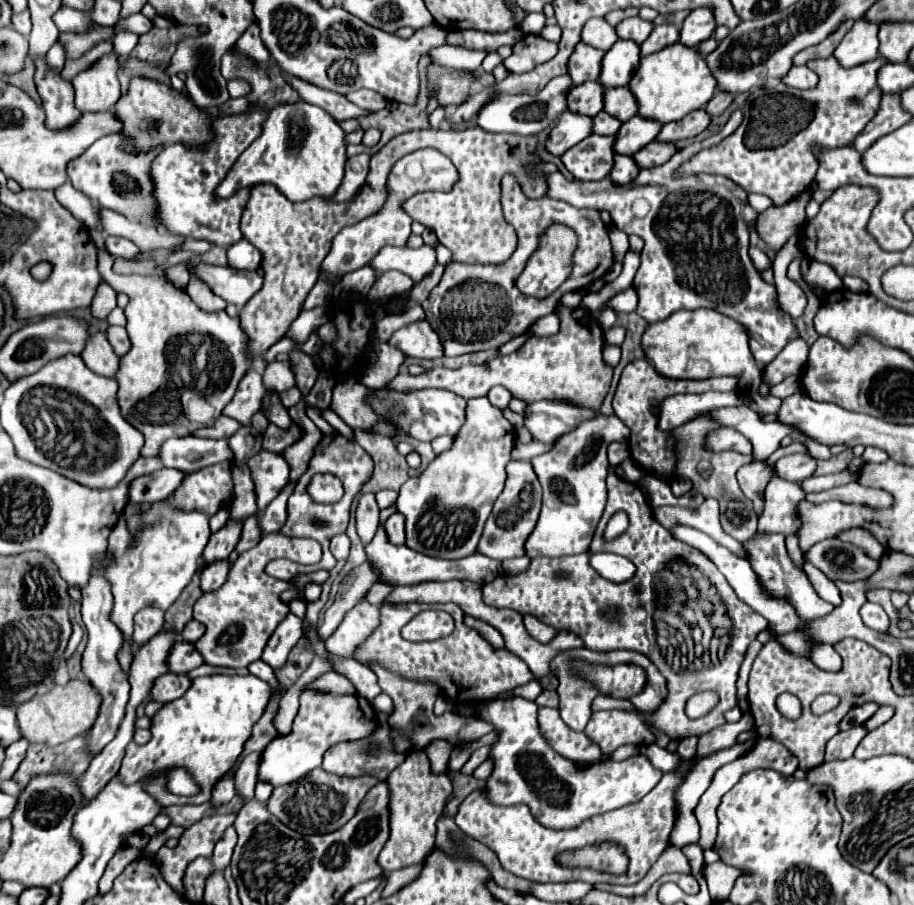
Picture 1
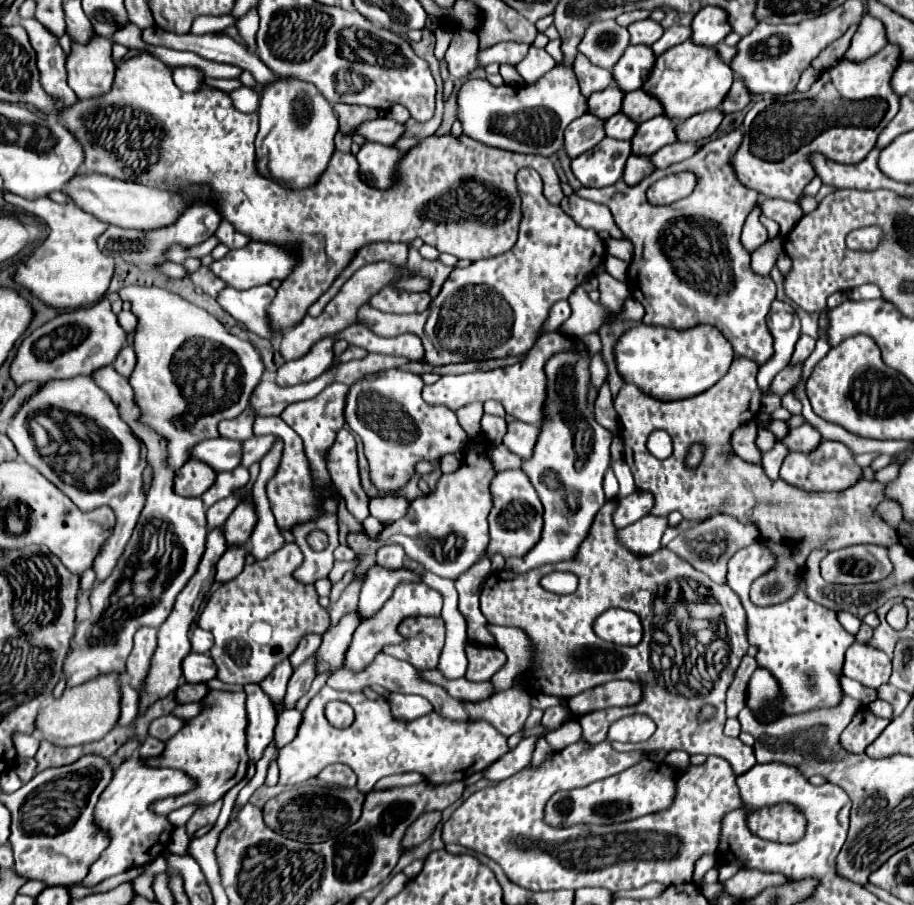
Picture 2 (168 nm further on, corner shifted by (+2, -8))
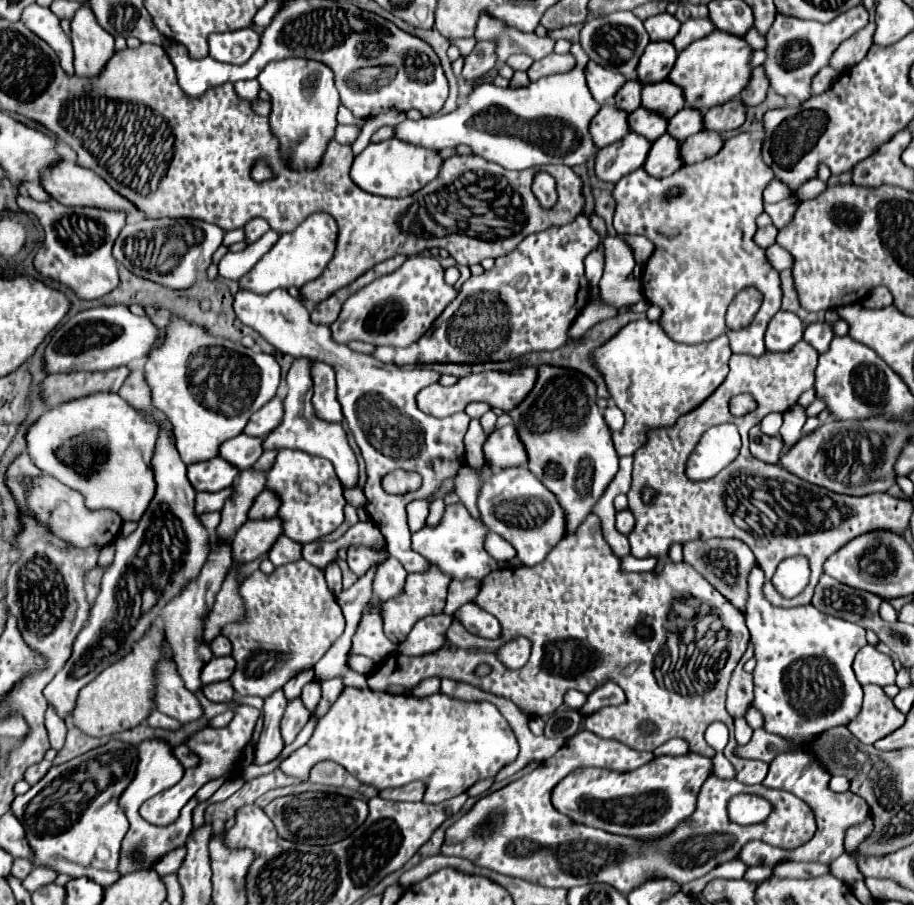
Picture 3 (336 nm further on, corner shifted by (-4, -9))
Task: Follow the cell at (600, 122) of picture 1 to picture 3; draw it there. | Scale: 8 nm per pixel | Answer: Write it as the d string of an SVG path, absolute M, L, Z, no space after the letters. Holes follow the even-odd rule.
M636 108L634 112L628 114L628 124L630 124L632 132L644 136L648 142L654 142L656 138L660 138L666 132L668 120L646 108Z

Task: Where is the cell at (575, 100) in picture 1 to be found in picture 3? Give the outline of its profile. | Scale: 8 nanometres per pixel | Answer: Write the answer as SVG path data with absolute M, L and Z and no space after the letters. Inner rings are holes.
M628 80L614 96L616 108L624 112L634 112L640 106L640 90L642 90L642 84L638 84L638 80Z

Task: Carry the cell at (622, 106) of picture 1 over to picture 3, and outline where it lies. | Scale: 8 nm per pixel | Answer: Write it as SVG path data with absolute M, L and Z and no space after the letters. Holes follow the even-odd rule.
M662 80L658 84L646 84L642 88L642 108L650 108L650 112L670 118L682 106L684 106L682 88L670 84L668 80Z

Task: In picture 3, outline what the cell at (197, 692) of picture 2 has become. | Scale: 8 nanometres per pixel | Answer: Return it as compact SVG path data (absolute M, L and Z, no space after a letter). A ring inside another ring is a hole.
M214 682L208 686L202 686L202 694L210 700L210 702L230 702L234 698L234 688L230 686L230 682Z

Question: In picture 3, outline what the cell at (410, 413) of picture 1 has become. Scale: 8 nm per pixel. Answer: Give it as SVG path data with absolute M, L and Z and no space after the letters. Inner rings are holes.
M282 288L268 294L240 290L234 296L234 312L242 324L262 334L262 338L276 350L294 358L306 356L334 366L340 382L338 400L342 404L344 418L366 460L366 512L384 534L388 542L388 554L398 558L406 572L426 572L430 562L412 550L404 508L416 498L432 496L446 478L454 478L456 470L464 464L464 434L468 430L466 412L448 418L434 418L418 408L416 394L422 388L438 382L440 374L428 368L402 370L396 364L385 365L372 356L358 354L344 344L336 344L330 338L330 328L324 324L314 324L308 316L308 308ZM394 468L418 472L422 476L422 486L410 494L386 494L380 482L382 476Z

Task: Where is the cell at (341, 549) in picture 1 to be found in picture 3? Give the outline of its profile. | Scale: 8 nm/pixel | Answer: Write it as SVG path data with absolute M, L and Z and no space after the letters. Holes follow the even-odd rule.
M350 546L348 548L348 566L356 576L362 576L374 562L384 562L388 558L386 550L372 550L362 546Z

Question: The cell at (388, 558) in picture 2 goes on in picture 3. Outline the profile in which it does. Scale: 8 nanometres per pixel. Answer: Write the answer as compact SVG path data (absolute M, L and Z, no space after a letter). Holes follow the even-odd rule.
M392 556L378 566L376 578L374 578L374 596L380 602L386 602L390 596L396 596L402 590L402 584L406 580L406 570L398 560Z

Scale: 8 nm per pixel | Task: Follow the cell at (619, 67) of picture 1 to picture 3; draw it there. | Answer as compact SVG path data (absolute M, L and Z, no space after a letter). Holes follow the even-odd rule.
M650 42L638 62L636 80L642 84L666 80L668 72L674 66L674 60L676 60L676 50L672 42Z

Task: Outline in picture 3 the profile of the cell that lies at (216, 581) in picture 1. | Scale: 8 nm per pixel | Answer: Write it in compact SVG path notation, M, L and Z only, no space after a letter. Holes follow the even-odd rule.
M278 518L270 520L248 520L242 528L238 528L238 536L232 540L232 558L238 564L248 564L258 556L266 554L274 540L282 534L282 524Z

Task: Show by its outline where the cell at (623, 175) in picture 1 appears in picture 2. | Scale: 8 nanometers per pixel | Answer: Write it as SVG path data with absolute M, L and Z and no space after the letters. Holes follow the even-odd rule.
M630 155L626 169L624 169L624 181L628 185L640 183L644 177L648 177L656 167L652 167L652 159L646 155Z

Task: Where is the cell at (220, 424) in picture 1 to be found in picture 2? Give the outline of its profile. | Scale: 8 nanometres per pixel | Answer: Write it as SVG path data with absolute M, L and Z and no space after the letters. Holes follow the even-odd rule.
M248 407L246 411L242 411L240 417L230 419L230 421L222 421L218 431L222 437L230 437L230 439L238 439L238 441L246 441L252 437L252 425L256 419L256 411L252 407Z

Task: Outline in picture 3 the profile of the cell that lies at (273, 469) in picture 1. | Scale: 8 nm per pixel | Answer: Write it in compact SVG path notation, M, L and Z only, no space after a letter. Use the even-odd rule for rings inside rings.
M234 486L224 488L222 492L198 492L198 514L202 512L214 512L214 510L222 510L226 500L232 496Z

